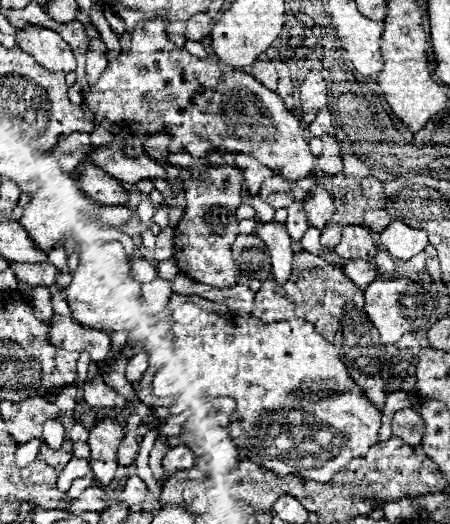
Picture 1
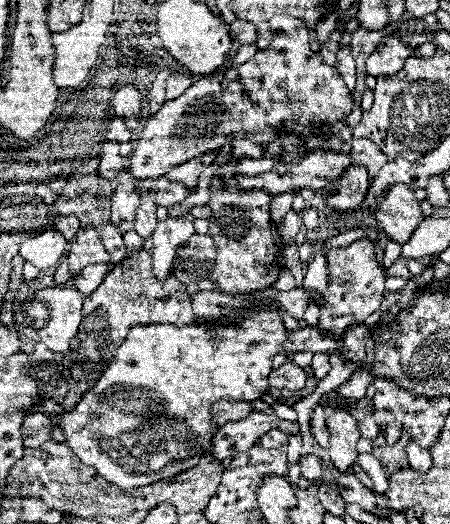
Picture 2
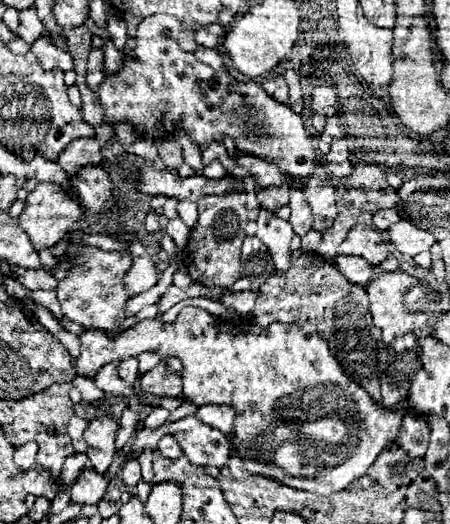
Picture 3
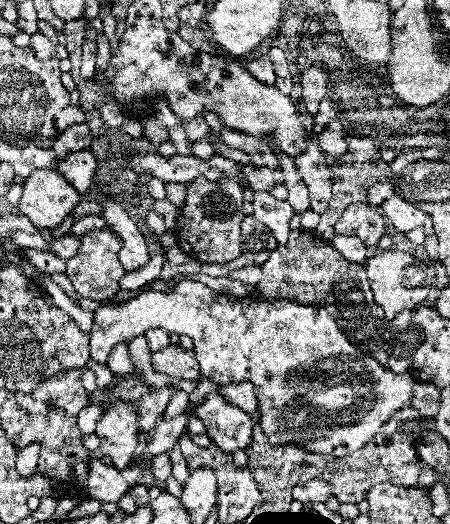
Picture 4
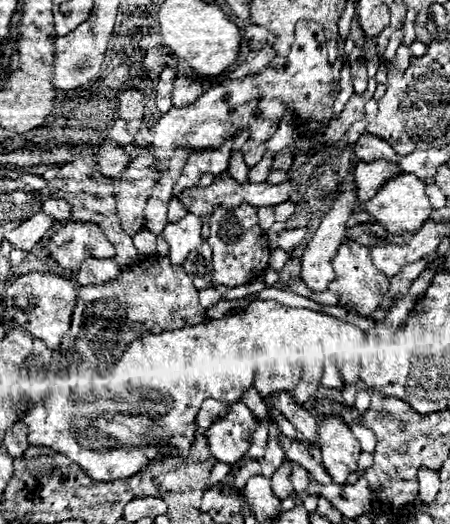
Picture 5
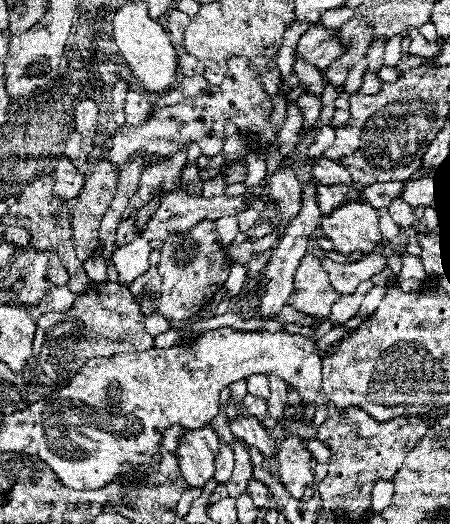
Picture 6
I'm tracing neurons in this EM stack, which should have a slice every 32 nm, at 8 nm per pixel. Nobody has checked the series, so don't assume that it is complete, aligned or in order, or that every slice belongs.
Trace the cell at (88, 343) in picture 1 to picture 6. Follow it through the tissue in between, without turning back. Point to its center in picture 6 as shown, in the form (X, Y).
(111, 416)

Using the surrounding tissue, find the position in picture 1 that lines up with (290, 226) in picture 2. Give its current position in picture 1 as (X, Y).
(165, 219)

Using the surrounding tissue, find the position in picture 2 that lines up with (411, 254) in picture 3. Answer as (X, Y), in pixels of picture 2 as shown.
(41, 266)

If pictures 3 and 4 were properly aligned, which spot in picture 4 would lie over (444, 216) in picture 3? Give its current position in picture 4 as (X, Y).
(434, 190)

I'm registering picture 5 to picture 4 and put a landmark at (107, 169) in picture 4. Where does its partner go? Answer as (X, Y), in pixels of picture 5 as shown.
(339, 185)

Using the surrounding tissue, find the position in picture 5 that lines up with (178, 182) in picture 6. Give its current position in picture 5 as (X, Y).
(224, 164)

